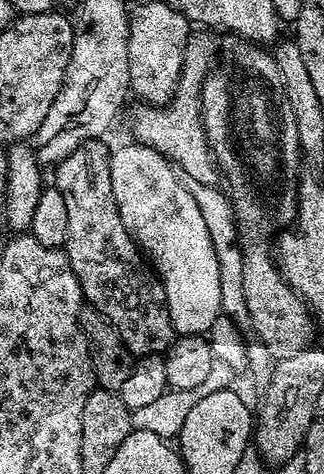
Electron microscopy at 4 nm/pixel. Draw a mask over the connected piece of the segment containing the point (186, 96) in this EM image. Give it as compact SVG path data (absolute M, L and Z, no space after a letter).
M202 32L191 33L186 41L182 75L178 87L174 90L172 101L165 106L139 105L139 110L134 114L133 141L143 146L153 146L156 152L169 158L187 179L200 180L202 184L217 187L220 171L214 164L214 154L210 150L206 129L202 123L202 85L212 69L210 57L214 54L214 42L198 33Z

